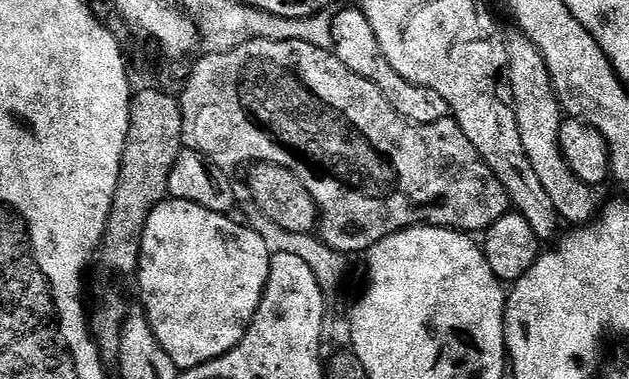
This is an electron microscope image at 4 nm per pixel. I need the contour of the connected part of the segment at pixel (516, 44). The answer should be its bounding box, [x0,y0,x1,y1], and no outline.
[505,35,596,227]

